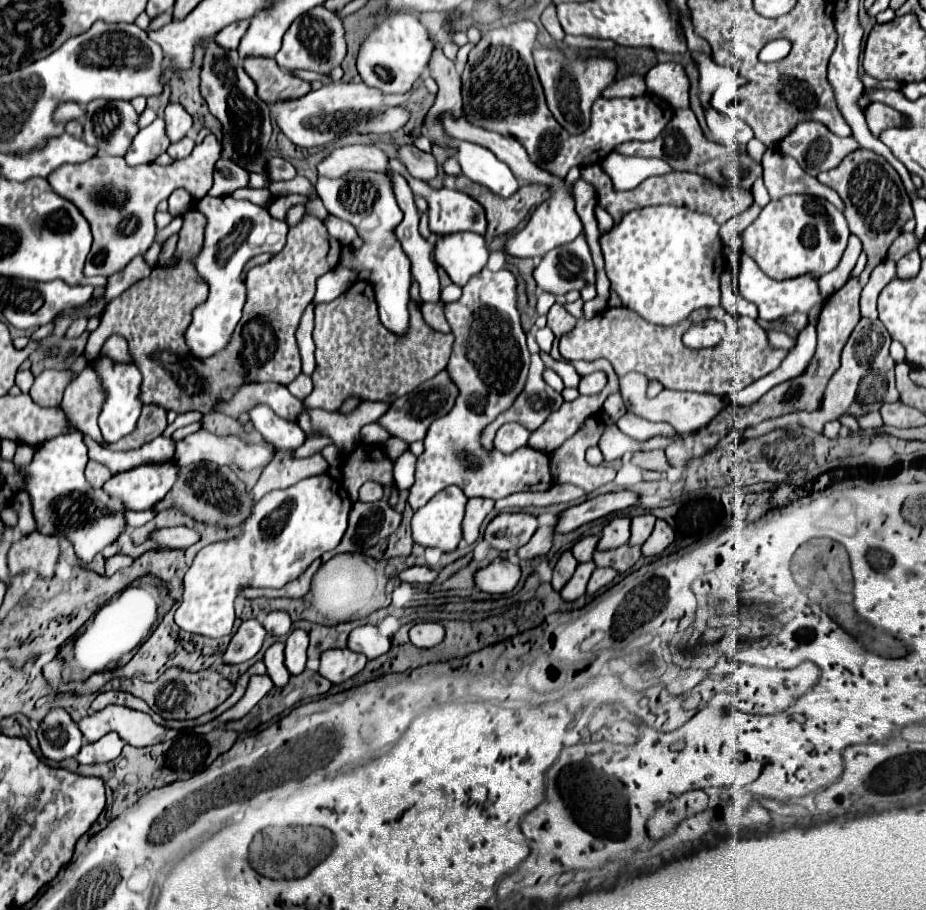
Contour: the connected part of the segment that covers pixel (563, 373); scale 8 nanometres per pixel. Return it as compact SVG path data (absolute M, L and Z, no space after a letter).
M539 351L539 355L541 355L541 359L545 361L545 367L553 369L553 371L563 379L565 387L577 387L577 385L579 385L579 375L577 375L577 371L573 369L571 363L563 361L563 359L557 361L557 359L553 359L549 353L543 353L543 351Z

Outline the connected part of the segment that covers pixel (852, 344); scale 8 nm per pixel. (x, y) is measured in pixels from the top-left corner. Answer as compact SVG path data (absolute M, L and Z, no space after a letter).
M861 317L857 327L853 329L853 333L849 335L849 341L845 343L845 349L841 353L841 367L837 369L837 373L833 373L833 377L829 379L829 385L825 387L825 399L823 399L821 411L813 411L813 413L797 411L797 413L787 413L785 417L763 421L761 425L747 427L743 431L743 439L759 437L763 433L769 433L771 429L789 427L789 425L807 427L815 433L821 433L823 423L837 419L841 413L849 413L849 415L857 417L857 415L869 413L869 411L879 411L879 407L883 403L897 401L899 393L895 389L895 373L893 373L895 363L889 355L889 343L891 343L891 337L879 319L871 321L867 317Z

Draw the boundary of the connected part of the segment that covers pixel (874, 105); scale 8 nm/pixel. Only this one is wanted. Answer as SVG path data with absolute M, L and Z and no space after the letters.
M872 102L867 107L866 121L869 130L875 137L879 137L881 131L889 129L889 127L903 125L901 115L895 109L879 102Z

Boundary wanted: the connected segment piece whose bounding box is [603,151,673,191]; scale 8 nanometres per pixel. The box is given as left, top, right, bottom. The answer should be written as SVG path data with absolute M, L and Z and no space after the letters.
M609 153L609 157L603 161L603 169L609 173L613 185L617 191L635 189L643 179L651 175L663 175L671 173L673 169L659 159L639 159L639 157L625 157L619 153Z

